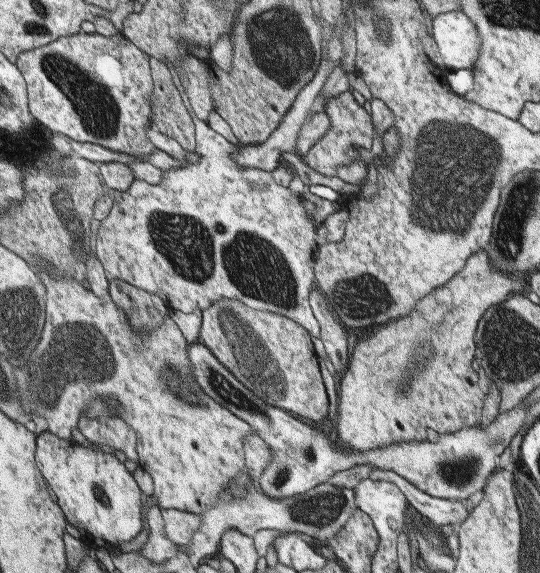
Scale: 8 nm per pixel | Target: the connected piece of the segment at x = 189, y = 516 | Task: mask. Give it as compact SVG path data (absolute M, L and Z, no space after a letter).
M163 509L167 535L180 546L190 544L195 532L200 530L203 518L196 513L178 509Z

